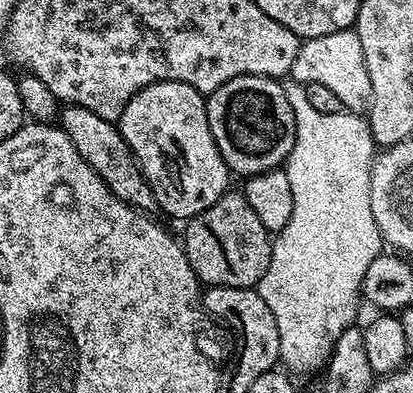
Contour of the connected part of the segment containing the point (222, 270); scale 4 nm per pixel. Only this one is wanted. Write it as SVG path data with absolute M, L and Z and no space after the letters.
M229 189L205 212L186 222L183 248L197 278L206 286L254 288L270 265L272 240L242 190Z

